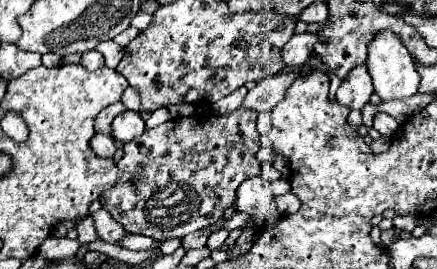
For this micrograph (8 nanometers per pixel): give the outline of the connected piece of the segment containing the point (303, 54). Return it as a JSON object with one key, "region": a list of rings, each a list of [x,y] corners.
{"region":[[[314,33],[292,35],[292,39],[282,49],[284,63],[288,67],[302,67],[308,61],[310,53],[314,51],[314,43],[316,43],[316,35]]]}

